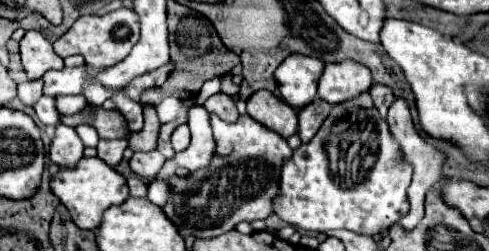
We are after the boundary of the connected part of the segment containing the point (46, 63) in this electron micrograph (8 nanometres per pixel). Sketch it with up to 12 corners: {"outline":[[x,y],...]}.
{"outline":[[37,31],[21,39],[21,63],[29,81],[63,59]]}

